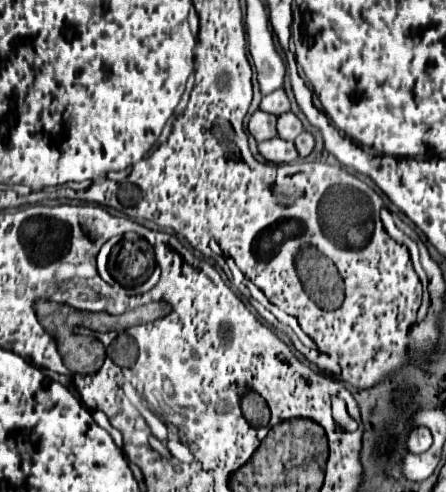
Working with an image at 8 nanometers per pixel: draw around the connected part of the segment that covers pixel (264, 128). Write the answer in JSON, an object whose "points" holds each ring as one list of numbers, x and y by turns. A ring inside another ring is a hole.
{"points":[[256,111,250,117,248,131,256,139,256,143,272,139,276,135,276,115,270,115,270,113,264,113,264,111]]}

